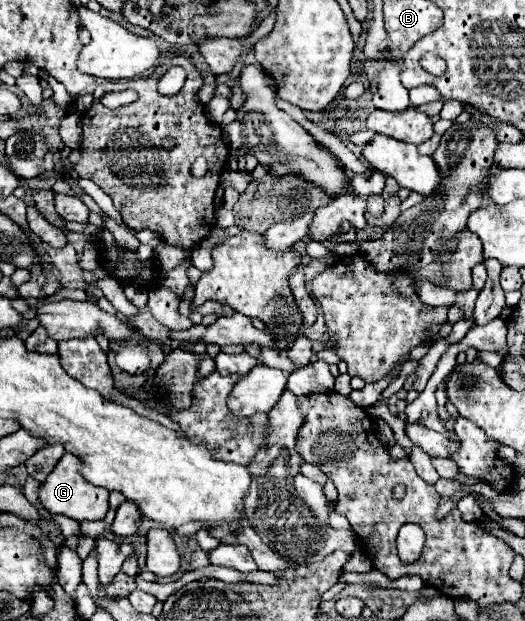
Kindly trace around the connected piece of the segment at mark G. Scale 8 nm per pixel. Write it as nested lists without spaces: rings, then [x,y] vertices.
[[[65,453],[61,457],[61,461],[57,463],[57,467],[53,469],[53,473],[41,483],[37,495],[39,495],[39,503],[43,509],[47,509],[51,515],[65,515],[71,517],[75,521],[99,521],[107,515],[109,505],[107,505],[107,497],[109,491],[91,485],[89,481],[83,479],[83,475],[79,473],[81,461],[69,453]]]

